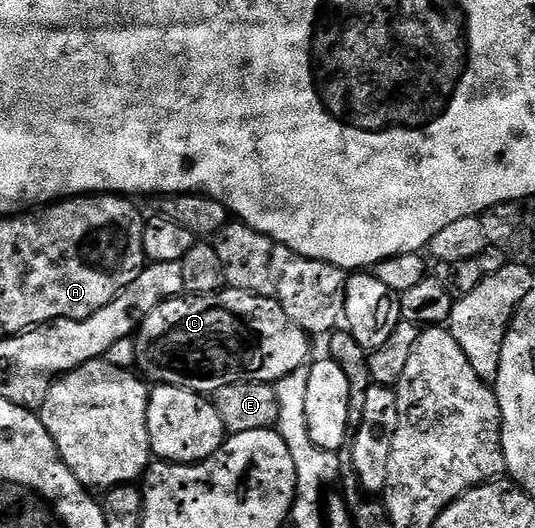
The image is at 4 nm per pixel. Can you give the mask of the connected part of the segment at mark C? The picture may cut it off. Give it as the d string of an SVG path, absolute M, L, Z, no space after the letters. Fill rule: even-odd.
M229 287L211 296L184 294L161 302L157 310L150 312L139 323L139 331L133 339L137 346L135 363L138 371L148 381L172 384L200 394L213 394L221 390L221 386L233 386L233 382L265 382L275 385L278 380L293 374L293 370L304 367L312 359L312 337L301 330L301 326L297 326L289 314L285 314L278 300Z

